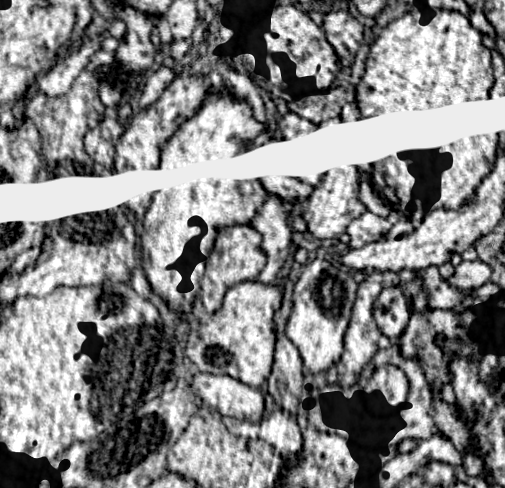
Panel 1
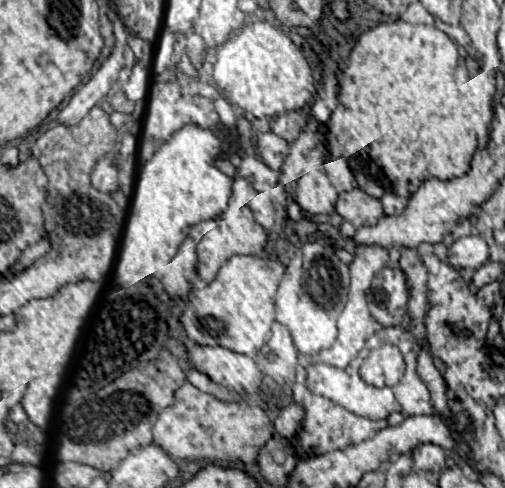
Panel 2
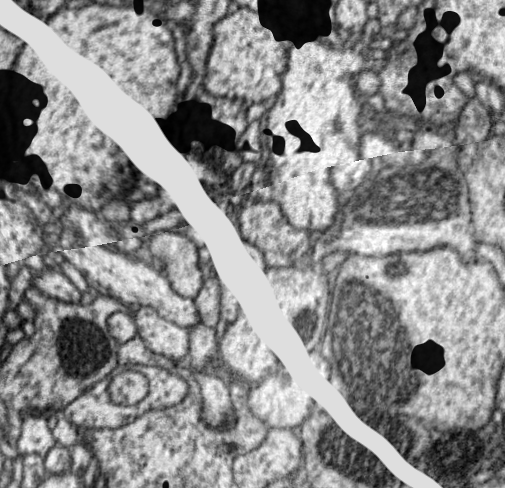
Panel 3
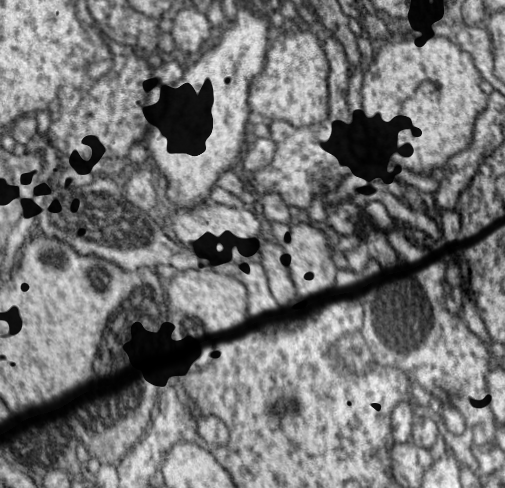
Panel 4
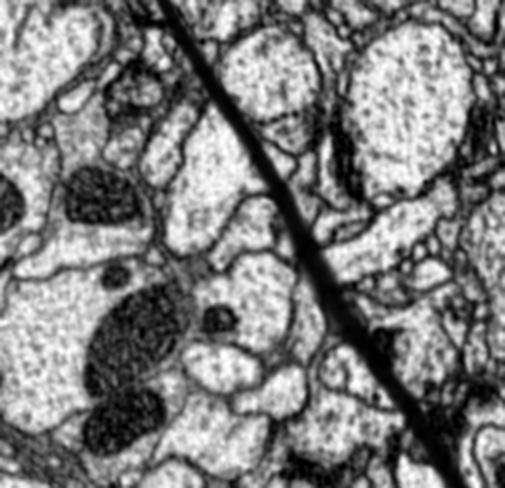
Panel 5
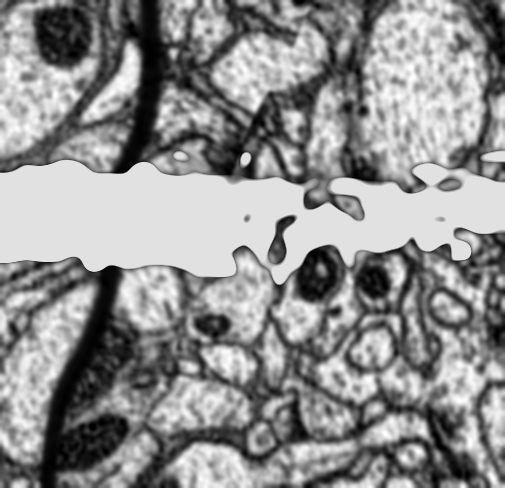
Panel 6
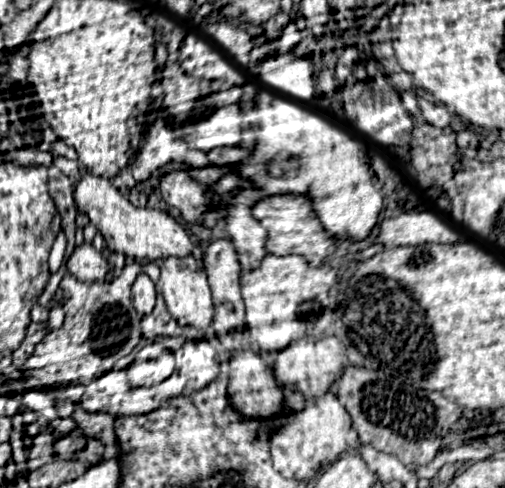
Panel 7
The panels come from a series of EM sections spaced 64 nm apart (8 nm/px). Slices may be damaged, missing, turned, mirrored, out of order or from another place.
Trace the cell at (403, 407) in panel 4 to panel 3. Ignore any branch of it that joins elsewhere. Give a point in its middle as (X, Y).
(80, 455)

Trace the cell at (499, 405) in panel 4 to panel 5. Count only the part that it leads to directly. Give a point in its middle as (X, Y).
(502, 463)

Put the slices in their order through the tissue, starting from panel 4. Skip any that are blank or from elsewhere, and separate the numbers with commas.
4, 3, 7, 5, 1, 2, 6

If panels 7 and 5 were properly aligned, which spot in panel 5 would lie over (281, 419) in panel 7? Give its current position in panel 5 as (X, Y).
(248, 417)

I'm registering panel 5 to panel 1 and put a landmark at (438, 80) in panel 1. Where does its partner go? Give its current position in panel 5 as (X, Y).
(419, 101)

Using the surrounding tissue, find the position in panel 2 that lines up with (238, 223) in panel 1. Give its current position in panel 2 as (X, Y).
(212, 215)

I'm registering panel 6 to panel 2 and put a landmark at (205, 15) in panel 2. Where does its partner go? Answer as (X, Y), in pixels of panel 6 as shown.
(197, 27)

